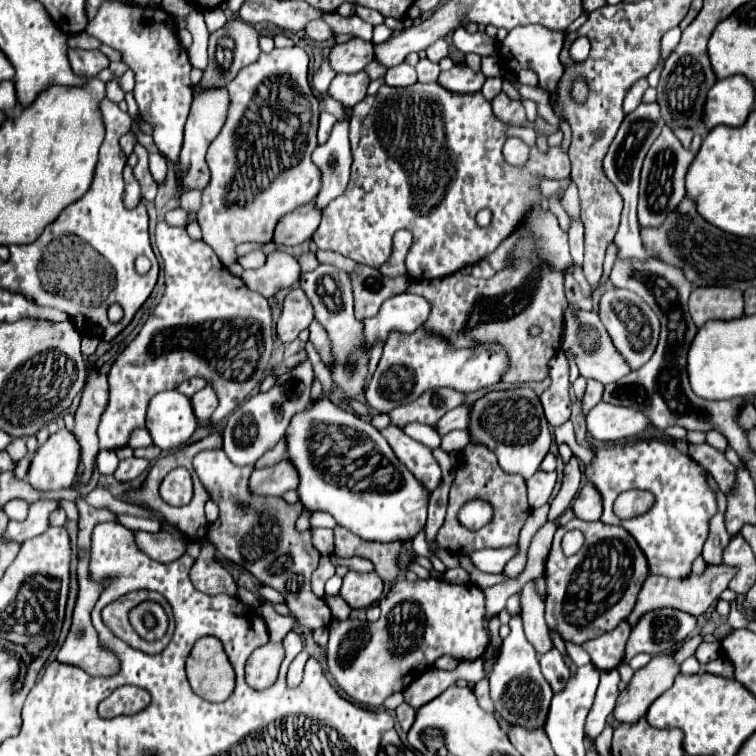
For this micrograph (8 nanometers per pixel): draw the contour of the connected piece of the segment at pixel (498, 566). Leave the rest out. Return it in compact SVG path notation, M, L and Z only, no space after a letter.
M519 545L501 547L501 549L481 549L477 553L471 553L471 563L485 573L501 573L505 563L519 553Z

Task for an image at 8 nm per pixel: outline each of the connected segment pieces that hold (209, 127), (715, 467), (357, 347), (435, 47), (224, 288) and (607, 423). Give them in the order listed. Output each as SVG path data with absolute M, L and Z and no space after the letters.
M197 85L193 89L193 103L191 103L187 123L185 123L185 143L181 149L181 167L185 169L183 183L185 183L187 191L203 189L209 183L209 169L205 163L205 153L207 153L207 147L211 145L211 141L221 131L221 127L225 123L227 109L229 109L227 89L203 89L201 85Z
M689 443L689 455L695 461L699 461L713 475L713 479L717 481L723 495L729 495L733 491L733 483L737 479L737 469L727 461L727 457L723 453L719 453L717 449L713 449L707 443L703 443L703 445Z
M319 265L315 271L303 273L299 285L313 303L315 319L327 329L329 339L333 341L333 353L335 353L335 363L331 369L333 383L339 389L343 389L349 397L363 393L369 357L361 351L361 325L353 315L353 291L351 291L349 273L345 273L343 269L333 269L333 265Z
M441 39L441 41L435 41L433 45L429 45L429 49L427 49L425 53L427 53L427 59L429 59L429 61L439 63L439 61L449 53L449 45L447 45L445 39Z
M165 221L157 223L155 243L165 263L165 295L155 307L135 341L117 357L109 371L109 407L105 409L99 423L99 447L101 449L119 449L127 445L129 433L135 427L145 425L147 405L153 395L165 389L175 389L181 381L191 377L203 377L217 393L218 407L211 417L211 423L227 417L245 397L261 383L269 369L273 339L271 339L271 309L265 297L253 293L245 283L231 275L219 261L219 257L203 241L193 241L185 227L171 227Z
M599 403L587 413L585 425L587 433L597 441L619 441L645 431L649 421L643 413L629 407Z

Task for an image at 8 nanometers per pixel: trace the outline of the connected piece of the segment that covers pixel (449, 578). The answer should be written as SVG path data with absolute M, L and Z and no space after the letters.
M460 566L447 569L442 579L451 584L464 584L470 581L469 574Z

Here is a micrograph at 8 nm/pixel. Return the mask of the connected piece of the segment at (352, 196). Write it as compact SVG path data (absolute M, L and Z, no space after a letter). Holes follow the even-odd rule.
M417 83L417 85L409 85L409 89L393 89L389 85L381 85L375 99L373 99L373 105L369 109L369 113L363 117L363 123L361 123L361 133L349 133L349 139L351 139L351 151L353 151L353 167L351 167L351 181L347 185L347 191L337 197L333 203L327 205L327 209L323 211L323 217L321 217L321 225L319 229L315 231L313 235L313 241L317 243L319 249L331 249L331 251L337 251L345 257L351 257L353 261L361 263L361 265L369 265L369 267L375 267L379 269L391 255L391 239L393 239L393 233L399 231L399 229L409 229L413 233L413 245L411 245L411 251L409 251L409 257L407 257L407 269L409 269L409 275L411 279L437 279L437 277L447 277L447 275L453 275L457 273L459 269L467 267L467 265L475 265L479 263L487 253L491 253L493 249L497 249L497 245L501 241L505 241L513 231L519 229L521 223L525 223L527 219L527 213L533 205L541 205L541 187L539 183L543 179L557 179L557 181L563 181L569 177L571 173L571 165L569 165L569 155L565 149L561 149L561 145L549 145L549 151L541 153L537 149L537 145L531 147L531 153L529 153L529 159L523 167L513 167L509 165L503 155L501 155L501 149L503 149L503 143L507 139L505 131L509 129L509 125L505 125L503 121L497 121L497 117L493 115L491 111L491 103L483 97L481 91L477 93L449 93L449 89L441 89L441 85L435 83ZM481 209L491 209L493 211L493 219L487 227L479 227L475 223L475 215L481 211Z

